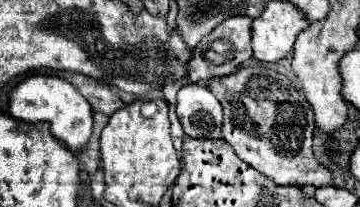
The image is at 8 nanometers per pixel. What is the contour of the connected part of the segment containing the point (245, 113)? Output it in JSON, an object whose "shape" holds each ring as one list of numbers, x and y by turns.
{"shape":[[244,66,226,78,212,78,208,88,224,108,224,140,246,164,280,186,312,184,320,188,332,184,328,168,320,166,312,156,312,110,286,76,264,66]]}

